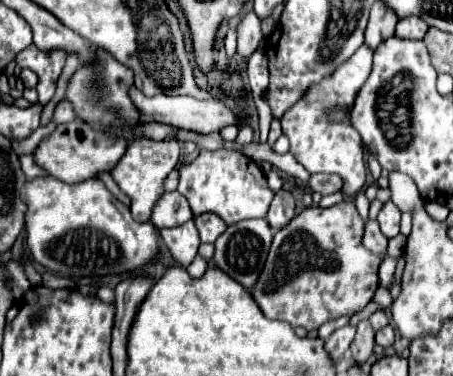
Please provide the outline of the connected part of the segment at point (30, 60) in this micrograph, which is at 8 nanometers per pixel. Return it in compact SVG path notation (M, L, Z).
M28 45L24 51L16 55L18 67L28 67L40 77L36 91L38 91L38 101L42 105L46 105L52 99L56 91L56 81L64 69L64 63L66 63L66 53L62 49L44 53L34 45Z

